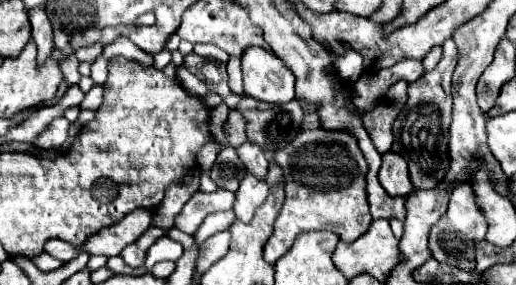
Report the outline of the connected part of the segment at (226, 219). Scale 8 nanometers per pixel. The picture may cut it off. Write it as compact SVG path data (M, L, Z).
M221 211L221 213L213 213L213 215L209 215L209 217L201 223L201 227L197 229L197 233L195 233L197 245L201 245L207 237L215 235L217 231L225 231L225 229L229 229L233 221L235 221L233 211Z

